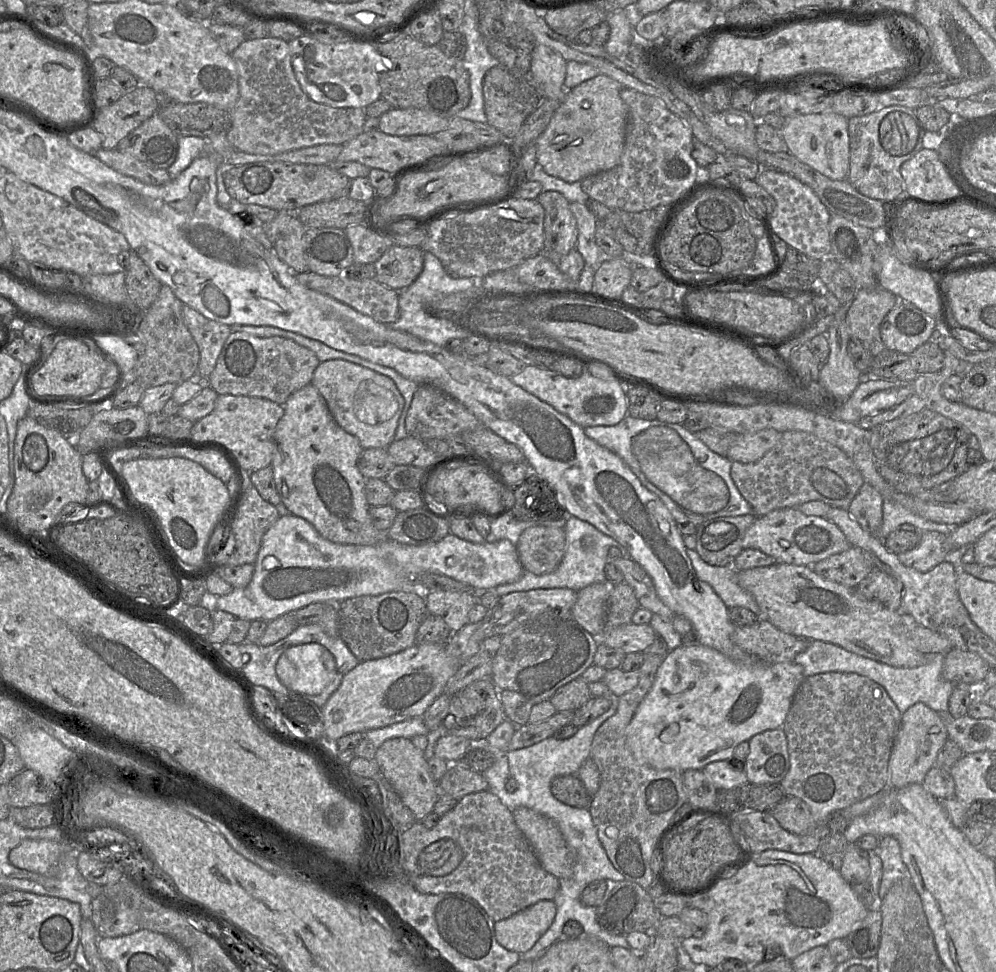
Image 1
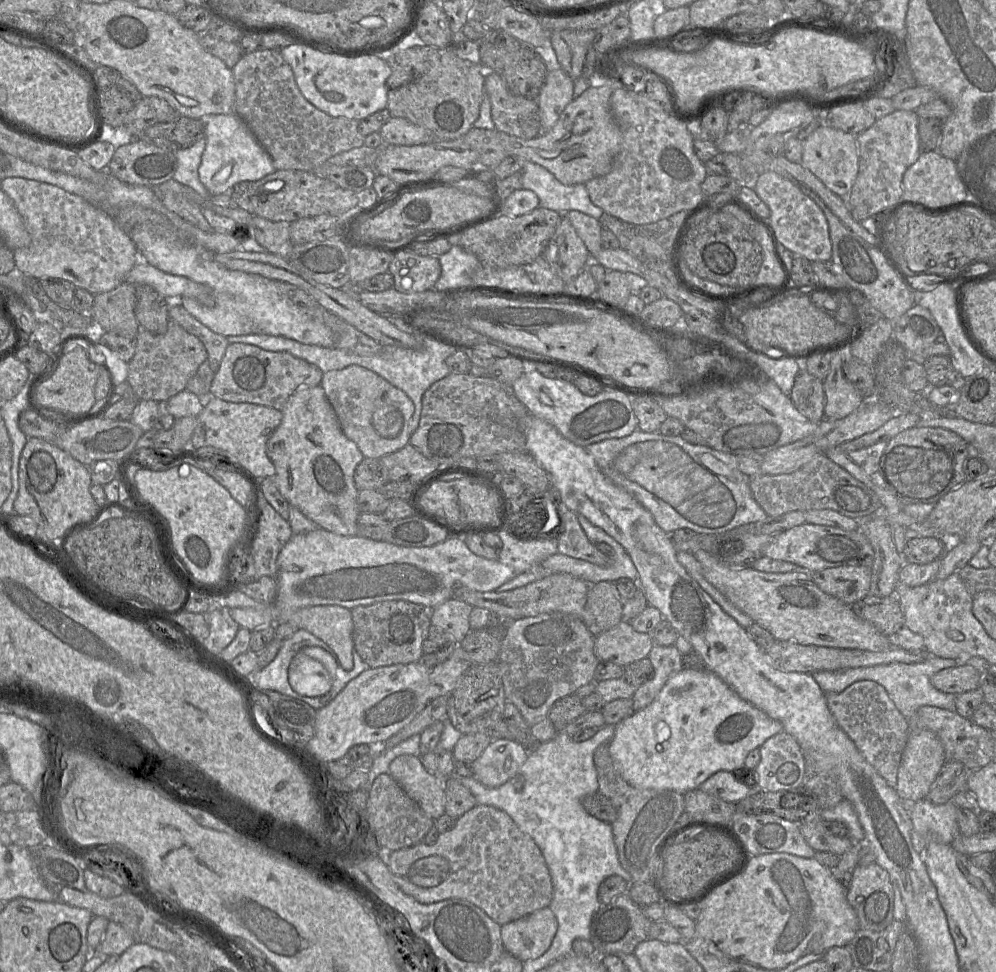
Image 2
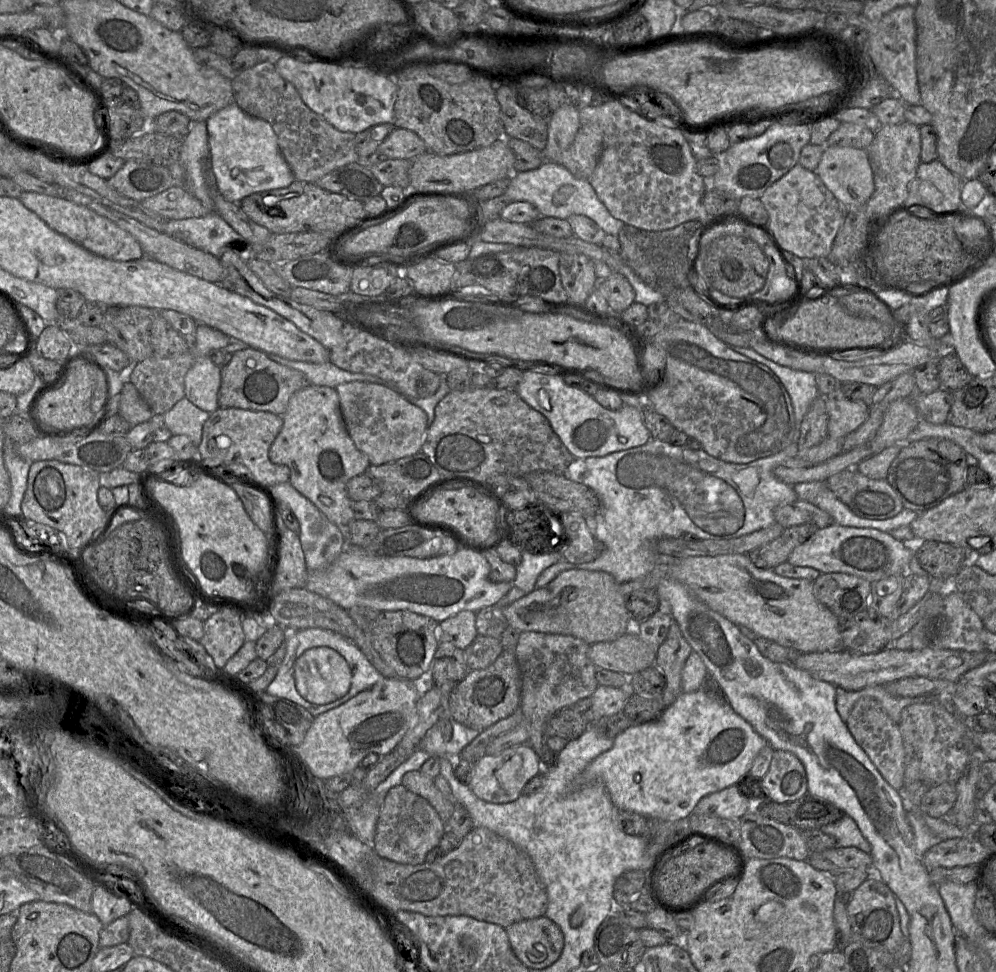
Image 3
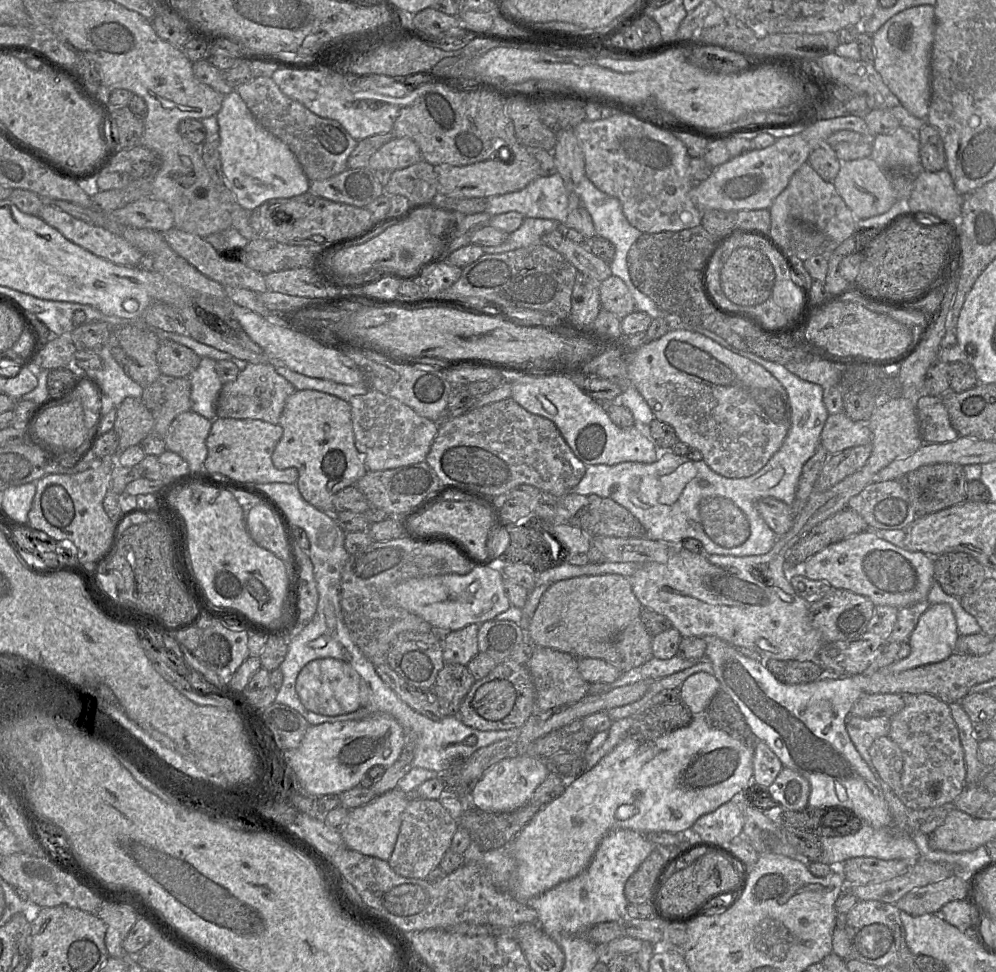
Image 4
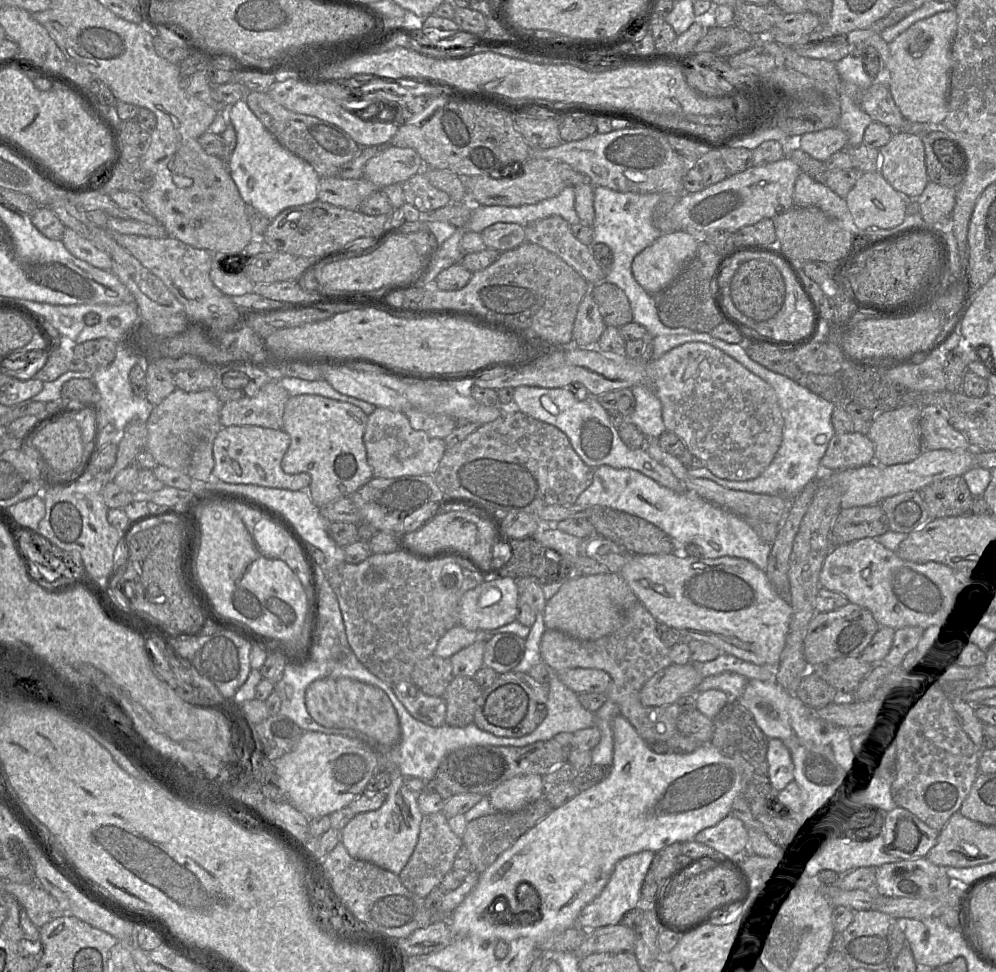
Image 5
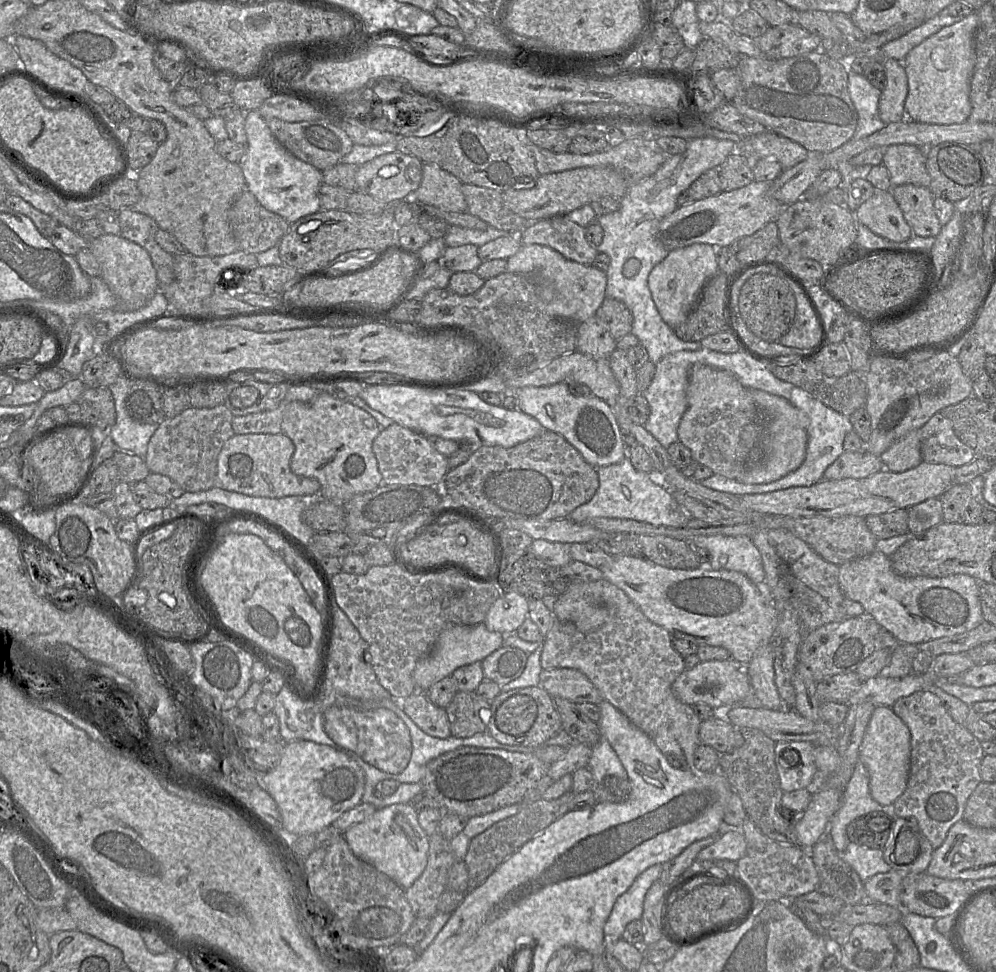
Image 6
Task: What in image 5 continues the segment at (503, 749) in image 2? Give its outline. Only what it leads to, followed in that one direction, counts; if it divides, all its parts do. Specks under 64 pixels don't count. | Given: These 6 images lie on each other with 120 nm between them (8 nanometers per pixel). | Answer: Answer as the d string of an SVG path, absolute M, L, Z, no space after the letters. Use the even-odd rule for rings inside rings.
M528 774L511 778L489 795L489 801L497 812L514 812L544 796L545 784L543 777Z

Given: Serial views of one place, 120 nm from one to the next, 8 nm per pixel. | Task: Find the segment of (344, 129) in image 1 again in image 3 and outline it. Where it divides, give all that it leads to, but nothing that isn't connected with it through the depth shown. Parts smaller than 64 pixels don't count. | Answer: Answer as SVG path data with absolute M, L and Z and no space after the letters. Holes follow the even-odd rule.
M261 62L238 73L232 80L234 101L247 114L267 121L273 128L279 149L295 179L316 183L331 171L358 162L355 135L342 132L312 111L293 84L285 80L274 64Z

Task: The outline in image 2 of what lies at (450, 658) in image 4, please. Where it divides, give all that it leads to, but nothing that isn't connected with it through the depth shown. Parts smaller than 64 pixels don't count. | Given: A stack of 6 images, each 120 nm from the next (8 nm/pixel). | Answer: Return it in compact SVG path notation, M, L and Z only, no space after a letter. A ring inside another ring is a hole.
M449 599L431 609L431 625L452 635L460 644L471 631L469 619L473 606Z

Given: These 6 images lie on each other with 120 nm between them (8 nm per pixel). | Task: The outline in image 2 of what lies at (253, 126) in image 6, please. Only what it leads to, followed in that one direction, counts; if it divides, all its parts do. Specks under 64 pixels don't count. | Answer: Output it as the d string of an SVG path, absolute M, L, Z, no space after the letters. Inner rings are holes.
M236 113L214 114L199 118L205 125L206 148L202 154L198 174L202 184L212 196L232 191L235 184L242 181L257 181L274 173L277 169L266 150L257 141L248 125Z

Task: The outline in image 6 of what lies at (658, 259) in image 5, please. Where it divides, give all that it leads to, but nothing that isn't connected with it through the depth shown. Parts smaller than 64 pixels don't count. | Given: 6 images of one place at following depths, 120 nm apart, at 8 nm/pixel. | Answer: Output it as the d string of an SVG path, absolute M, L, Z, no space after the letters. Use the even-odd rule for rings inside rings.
M698 243L669 251L648 276L648 286L656 308L672 329L682 324L698 301L705 284L719 272L716 248Z

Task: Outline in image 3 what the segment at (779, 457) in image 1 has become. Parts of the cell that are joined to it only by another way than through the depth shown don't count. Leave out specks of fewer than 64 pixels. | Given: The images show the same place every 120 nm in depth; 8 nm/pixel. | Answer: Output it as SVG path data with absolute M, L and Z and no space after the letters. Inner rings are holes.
M855 469L842 470L825 481L827 487L858 517L885 520L904 509L887 479L872 479Z

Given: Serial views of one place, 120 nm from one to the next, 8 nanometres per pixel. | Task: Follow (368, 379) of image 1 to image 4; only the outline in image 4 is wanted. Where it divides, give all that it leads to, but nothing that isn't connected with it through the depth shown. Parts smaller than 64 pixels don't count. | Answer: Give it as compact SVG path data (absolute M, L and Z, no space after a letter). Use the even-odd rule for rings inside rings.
M370 389L350 402L355 446L367 471L389 470L426 460L438 431L438 422L419 416L397 399Z

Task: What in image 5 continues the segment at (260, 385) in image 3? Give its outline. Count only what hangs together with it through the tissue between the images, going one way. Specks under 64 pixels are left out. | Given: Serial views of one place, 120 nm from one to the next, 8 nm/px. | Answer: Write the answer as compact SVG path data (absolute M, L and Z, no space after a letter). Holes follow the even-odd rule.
M279 381L265 384L254 396L222 404L223 427L255 425L271 429L283 428L283 415L290 395Z

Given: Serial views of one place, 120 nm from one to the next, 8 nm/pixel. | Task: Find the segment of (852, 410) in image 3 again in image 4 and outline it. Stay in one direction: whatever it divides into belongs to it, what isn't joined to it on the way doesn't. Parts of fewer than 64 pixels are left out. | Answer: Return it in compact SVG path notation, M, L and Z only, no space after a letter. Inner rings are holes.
M845 412L829 414L821 432L821 445L832 455L847 448L872 444L868 422L855 421Z

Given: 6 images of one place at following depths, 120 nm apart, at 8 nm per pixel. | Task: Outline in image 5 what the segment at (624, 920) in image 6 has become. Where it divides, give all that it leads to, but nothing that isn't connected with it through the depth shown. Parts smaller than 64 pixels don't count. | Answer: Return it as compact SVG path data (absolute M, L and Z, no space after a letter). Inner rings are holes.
M646 850L618 861L602 892L580 913L577 927L593 931L597 928L619 924L626 912L638 906L641 900L641 886L654 855L654 852Z

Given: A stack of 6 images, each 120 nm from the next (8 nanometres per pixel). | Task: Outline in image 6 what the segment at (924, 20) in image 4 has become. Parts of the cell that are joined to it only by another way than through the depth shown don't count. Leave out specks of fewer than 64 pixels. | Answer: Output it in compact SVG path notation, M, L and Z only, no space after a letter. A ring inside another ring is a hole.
M974 11L958 22L943 27L914 47L903 60L908 79L906 118L929 124L961 124L968 121L972 106L970 84L976 63L975 33L978 15Z

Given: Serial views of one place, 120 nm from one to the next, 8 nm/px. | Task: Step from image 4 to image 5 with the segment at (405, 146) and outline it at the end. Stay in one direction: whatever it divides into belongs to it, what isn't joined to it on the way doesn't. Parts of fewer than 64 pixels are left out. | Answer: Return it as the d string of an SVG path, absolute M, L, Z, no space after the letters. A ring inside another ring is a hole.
M391 146L368 161L363 177L381 190L390 184L403 184L421 171L423 165L416 150Z

